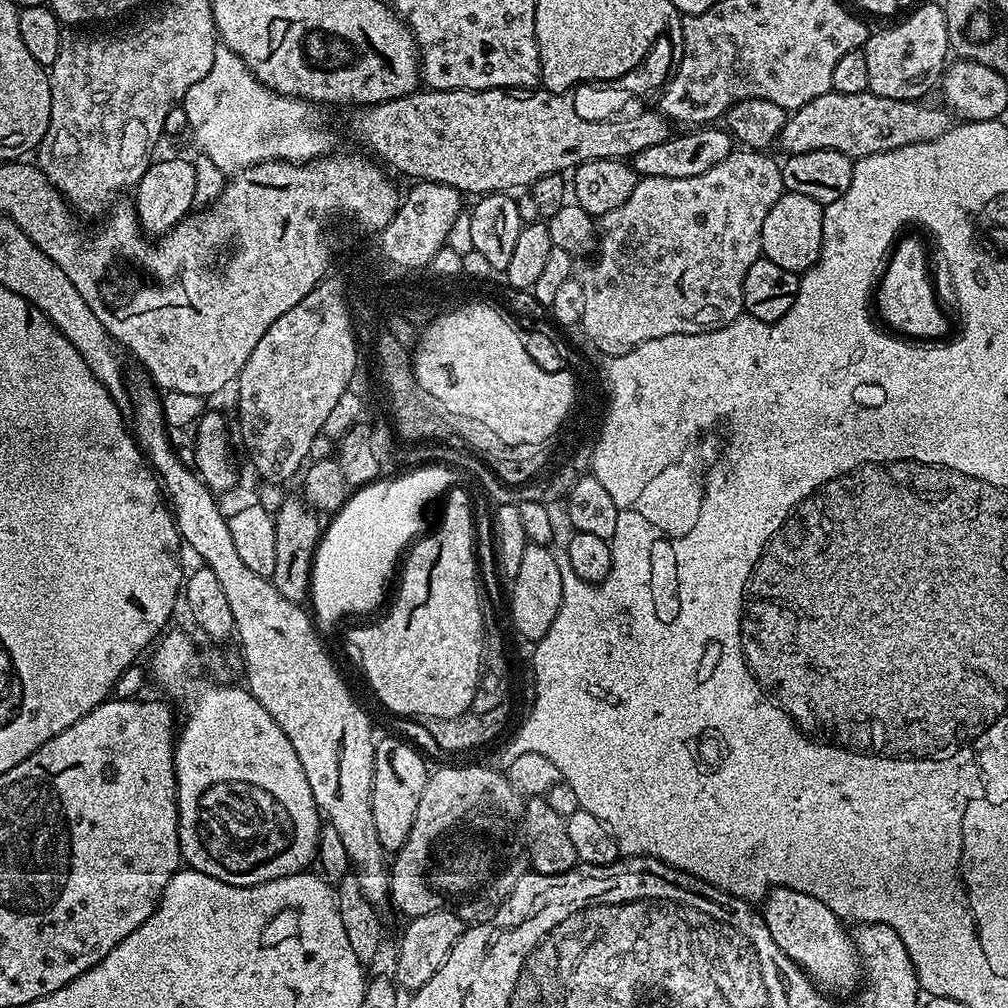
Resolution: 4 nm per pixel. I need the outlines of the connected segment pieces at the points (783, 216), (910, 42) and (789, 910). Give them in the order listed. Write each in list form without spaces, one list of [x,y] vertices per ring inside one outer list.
[[[782,193],[778,202],[770,206],[766,222],[762,222],[762,242],[760,250],[763,259],[778,262],[782,270],[803,274],[815,264],[822,250],[822,222],[824,209],[814,198],[805,198],[803,194]]]
[[[939,3],[924,4],[914,9],[905,20],[881,32],[873,31],[862,51],[870,77],[869,92],[882,98],[919,101],[935,84],[937,87],[941,83],[950,60],[950,37],[943,7]]]
[[[774,888],[762,901],[762,915],[766,930],[770,930],[770,938],[778,942],[778,950],[782,950],[782,954],[793,960],[809,976],[812,983],[825,993],[848,992],[861,983],[862,965],[860,956],[856,953],[855,939],[844,930],[845,925],[840,917],[822,902],[818,902],[818,898],[810,898],[810,894],[802,894],[793,888]]]

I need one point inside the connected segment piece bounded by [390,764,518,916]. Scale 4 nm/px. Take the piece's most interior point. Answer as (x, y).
(449, 791)

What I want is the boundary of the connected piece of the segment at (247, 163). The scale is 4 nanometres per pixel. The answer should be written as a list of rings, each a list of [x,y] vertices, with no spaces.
[[[217,47],[214,66],[206,73],[202,82],[194,82],[190,90],[186,90],[182,106],[186,110],[188,127],[191,136],[197,140],[202,151],[208,155],[208,160],[220,172],[235,174],[244,168],[261,164],[264,160],[290,160],[303,162],[315,160],[317,156],[327,156],[333,151],[336,136],[327,132],[322,125],[316,124],[320,120],[317,105],[299,100],[296,96],[283,96],[271,92],[249,68],[244,65],[242,58],[230,49]]]

